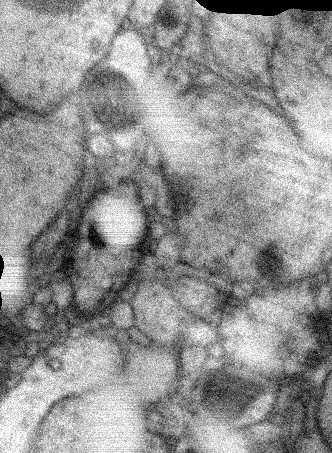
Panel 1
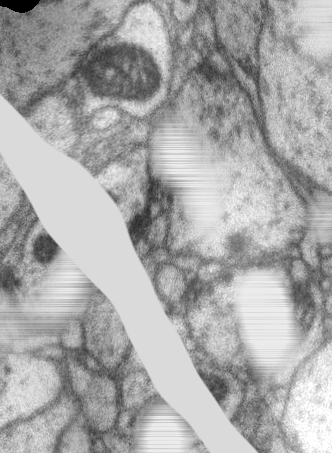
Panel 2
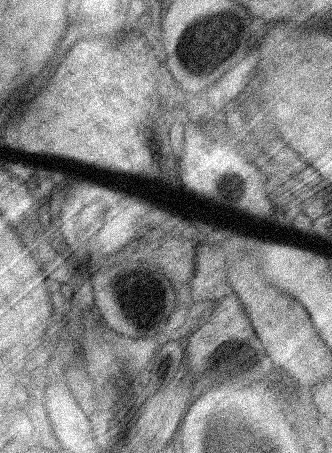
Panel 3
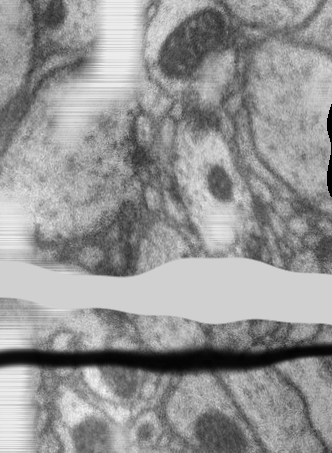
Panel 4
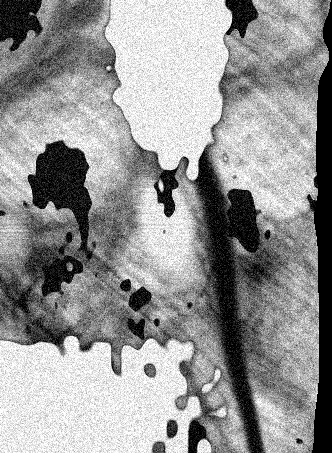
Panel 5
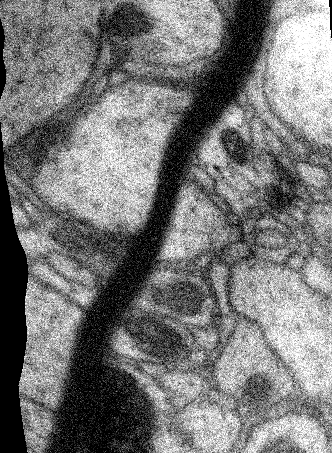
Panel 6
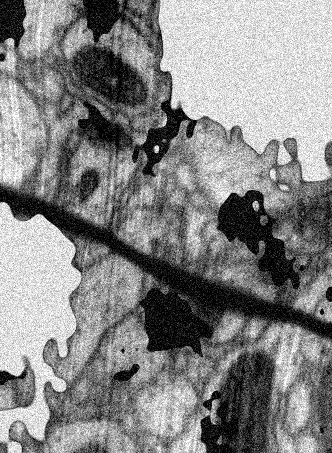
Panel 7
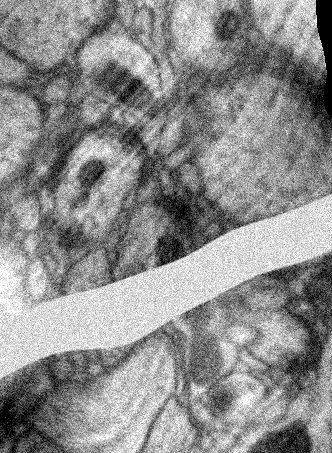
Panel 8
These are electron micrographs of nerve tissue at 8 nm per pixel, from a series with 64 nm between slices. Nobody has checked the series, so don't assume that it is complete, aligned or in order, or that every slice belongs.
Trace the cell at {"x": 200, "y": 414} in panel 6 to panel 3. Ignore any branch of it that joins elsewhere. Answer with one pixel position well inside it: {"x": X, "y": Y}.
{"x": 161, "y": 417}

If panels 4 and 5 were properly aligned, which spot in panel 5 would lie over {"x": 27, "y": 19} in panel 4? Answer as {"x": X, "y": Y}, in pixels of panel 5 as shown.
{"x": 50, "y": 12}

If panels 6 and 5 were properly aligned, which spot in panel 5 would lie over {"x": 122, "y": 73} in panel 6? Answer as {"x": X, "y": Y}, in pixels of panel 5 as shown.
{"x": 60, "y": 65}

